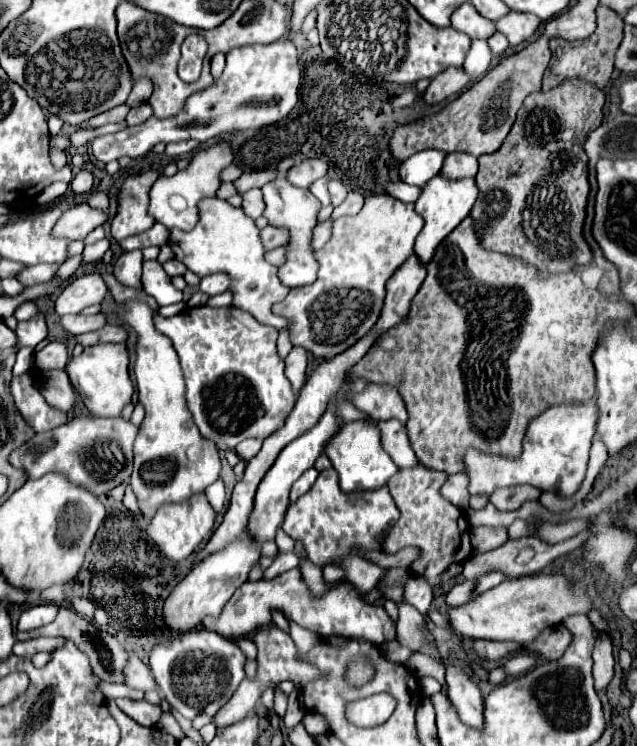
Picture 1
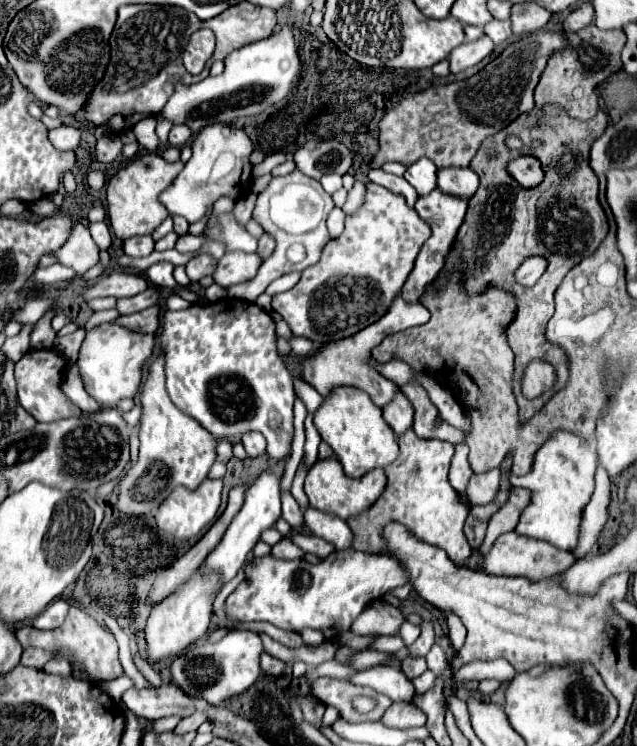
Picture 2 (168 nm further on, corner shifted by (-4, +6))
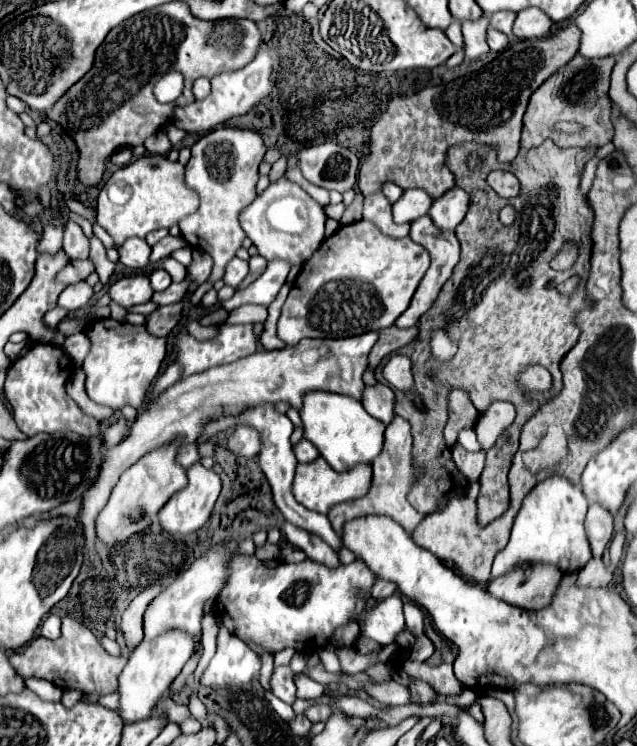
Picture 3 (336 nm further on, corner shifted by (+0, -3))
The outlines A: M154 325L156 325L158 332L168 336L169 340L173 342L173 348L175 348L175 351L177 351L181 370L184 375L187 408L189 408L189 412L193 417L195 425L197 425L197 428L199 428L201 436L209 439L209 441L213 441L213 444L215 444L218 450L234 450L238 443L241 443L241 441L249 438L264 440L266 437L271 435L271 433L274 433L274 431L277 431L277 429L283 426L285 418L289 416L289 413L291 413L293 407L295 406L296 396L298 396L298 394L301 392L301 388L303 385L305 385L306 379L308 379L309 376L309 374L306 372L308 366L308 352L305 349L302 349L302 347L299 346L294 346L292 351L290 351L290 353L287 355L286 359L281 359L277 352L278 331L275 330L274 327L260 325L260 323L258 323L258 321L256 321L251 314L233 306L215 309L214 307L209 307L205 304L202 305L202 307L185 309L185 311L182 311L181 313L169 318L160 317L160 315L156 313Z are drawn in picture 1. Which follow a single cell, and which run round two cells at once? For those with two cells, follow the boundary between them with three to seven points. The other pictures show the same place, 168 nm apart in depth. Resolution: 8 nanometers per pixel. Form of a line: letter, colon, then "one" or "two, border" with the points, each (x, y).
A: two, border (284, 359), (284, 375), (295, 396)

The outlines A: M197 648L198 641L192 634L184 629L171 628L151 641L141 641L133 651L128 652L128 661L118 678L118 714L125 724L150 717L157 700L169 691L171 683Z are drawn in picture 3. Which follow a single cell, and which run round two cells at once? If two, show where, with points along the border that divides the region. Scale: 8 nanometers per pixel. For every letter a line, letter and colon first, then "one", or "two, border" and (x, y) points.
A: one

